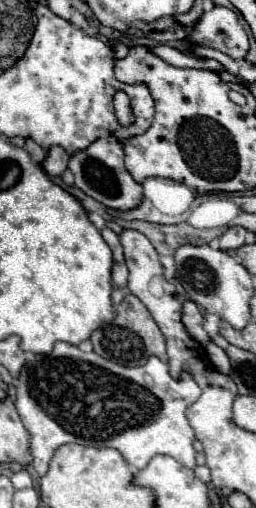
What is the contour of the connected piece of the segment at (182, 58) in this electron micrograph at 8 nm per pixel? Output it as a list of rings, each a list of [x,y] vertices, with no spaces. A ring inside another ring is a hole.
[[[156,46],[156,48],[152,48],[152,52],[158,58],[162,58],[166,64],[176,66],[176,68],[202,68],[202,70],[216,70],[216,72],[224,70],[222,64],[216,60],[198,60],[198,58],[178,52],[176,48],[170,48],[170,46]]]

